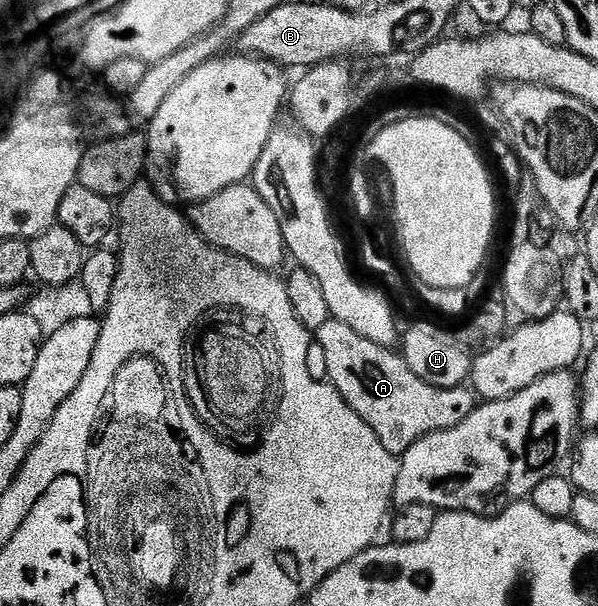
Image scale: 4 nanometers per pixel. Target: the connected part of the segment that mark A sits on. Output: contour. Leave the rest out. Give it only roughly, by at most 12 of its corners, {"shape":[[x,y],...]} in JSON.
{"shape":[[332,319],[324,376],[392,453],[479,404]]}

